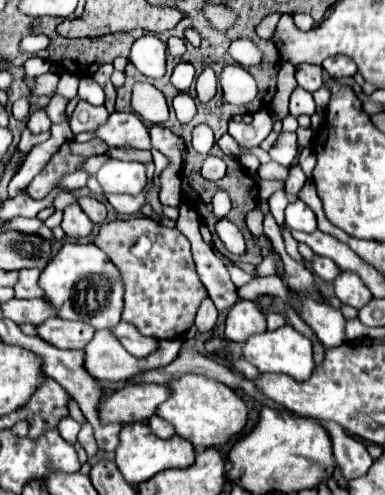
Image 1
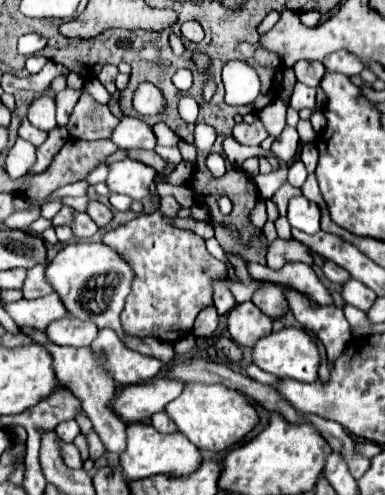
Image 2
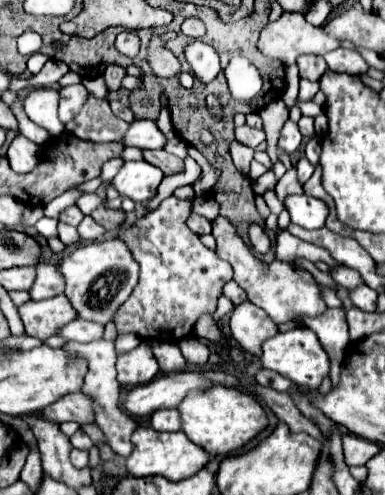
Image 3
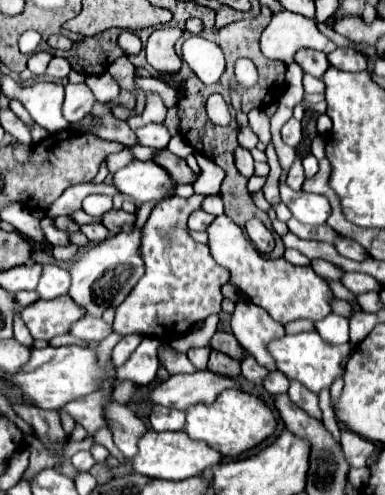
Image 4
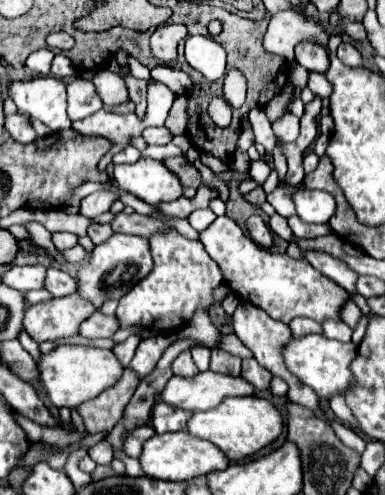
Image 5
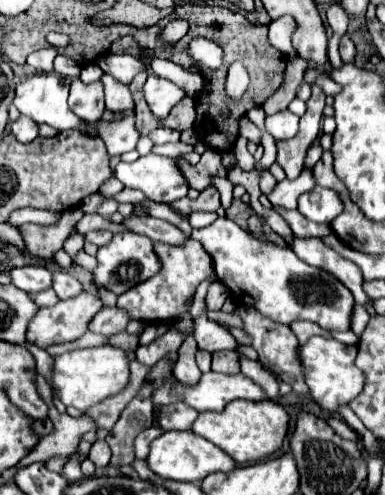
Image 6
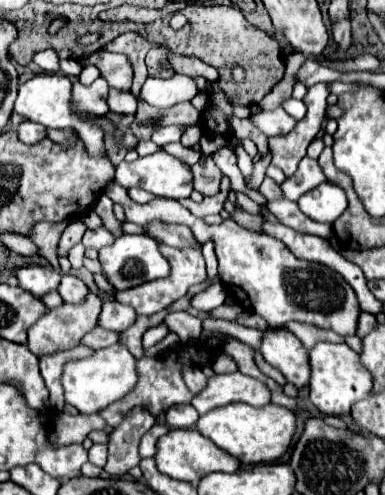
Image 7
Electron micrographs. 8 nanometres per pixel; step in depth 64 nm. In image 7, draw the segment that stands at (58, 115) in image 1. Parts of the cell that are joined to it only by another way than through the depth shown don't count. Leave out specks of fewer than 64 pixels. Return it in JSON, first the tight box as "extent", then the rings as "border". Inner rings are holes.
{"extent":[72,78,108,118],"border":[[[98,78],[90,86],[84,86],[80,82],[72,84],[72,104],[80,114],[88,114],[94,118],[108,114],[108,82],[104,78]]]}

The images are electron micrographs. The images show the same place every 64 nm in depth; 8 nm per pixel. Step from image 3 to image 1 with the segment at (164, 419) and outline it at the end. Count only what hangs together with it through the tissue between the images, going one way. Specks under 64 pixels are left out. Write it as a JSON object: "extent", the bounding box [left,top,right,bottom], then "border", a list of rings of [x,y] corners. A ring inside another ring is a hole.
{"extent":[148,416,174,438],"border":[[[150,416],[150,418],[148,418],[148,426],[150,426],[150,430],[152,430],[158,438],[172,438],[172,436],[174,436],[172,424],[168,424],[166,420],[162,420],[162,418],[158,418],[158,416]]]}

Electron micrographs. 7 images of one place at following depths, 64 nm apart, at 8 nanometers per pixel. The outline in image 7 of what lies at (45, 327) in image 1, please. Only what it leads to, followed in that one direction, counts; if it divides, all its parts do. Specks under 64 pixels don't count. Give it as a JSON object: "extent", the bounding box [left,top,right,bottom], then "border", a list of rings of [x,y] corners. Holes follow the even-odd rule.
{"extent":[98,300,136,332],"border":[[[106,300],[98,318],[98,326],[112,332],[122,332],[128,326],[132,326],[134,320],[136,320],[136,312],[130,306],[120,304],[116,300]]]}

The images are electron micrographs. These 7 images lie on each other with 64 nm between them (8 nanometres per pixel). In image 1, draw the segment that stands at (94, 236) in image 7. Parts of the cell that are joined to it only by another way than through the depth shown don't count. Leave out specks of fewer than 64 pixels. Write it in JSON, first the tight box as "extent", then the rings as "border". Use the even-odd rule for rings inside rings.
{"extent":[62,204,92,238],"border":[[[70,204],[64,208],[64,218],[62,218],[62,230],[66,232],[66,236],[72,238],[86,238],[92,232],[92,220],[82,212],[82,208],[78,204]]]}

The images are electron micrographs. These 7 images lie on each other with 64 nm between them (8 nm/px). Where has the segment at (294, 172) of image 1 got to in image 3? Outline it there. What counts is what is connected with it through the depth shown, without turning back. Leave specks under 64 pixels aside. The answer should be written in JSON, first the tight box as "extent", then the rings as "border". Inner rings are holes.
{"extent":[296,158,314,184],"border":[[[300,158],[300,160],[296,162],[296,172],[298,172],[298,180],[300,180],[300,184],[304,184],[304,182],[312,176],[314,166],[312,166],[306,158]]]}

